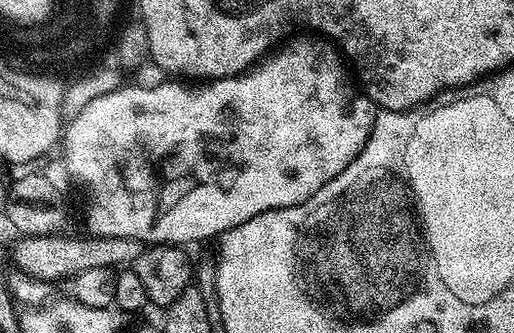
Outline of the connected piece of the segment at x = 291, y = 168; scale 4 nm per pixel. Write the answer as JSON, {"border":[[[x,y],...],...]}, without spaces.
{"border":[[[296,34],[285,39],[279,47],[269,51],[263,59],[238,76],[227,76],[221,80],[207,82],[176,83],[180,84],[165,82],[160,86],[154,86],[152,90],[135,86],[120,87],[116,92],[94,98],[85,108],[71,117],[72,122],[69,126],[67,123],[62,136],[64,164],[68,167],[69,174],[84,184],[85,190],[88,191],[87,231],[91,235],[134,238],[146,246],[154,244],[189,246],[188,244],[194,243],[195,240],[208,240],[211,236],[219,238],[234,226],[242,226],[242,222],[250,222],[250,218],[266,210],[298,206],[314,194],[318,194],[318,190],[322,190],[326,182],[338,178],[338,174],[342,174],[342,170],[346,170],[346,166],[350,166],[350,162],[358,158],[358,154],[370,138],[378,111],[372,99],[364,95],[354,83],[341,53],[327,39],[316,34]]]}

